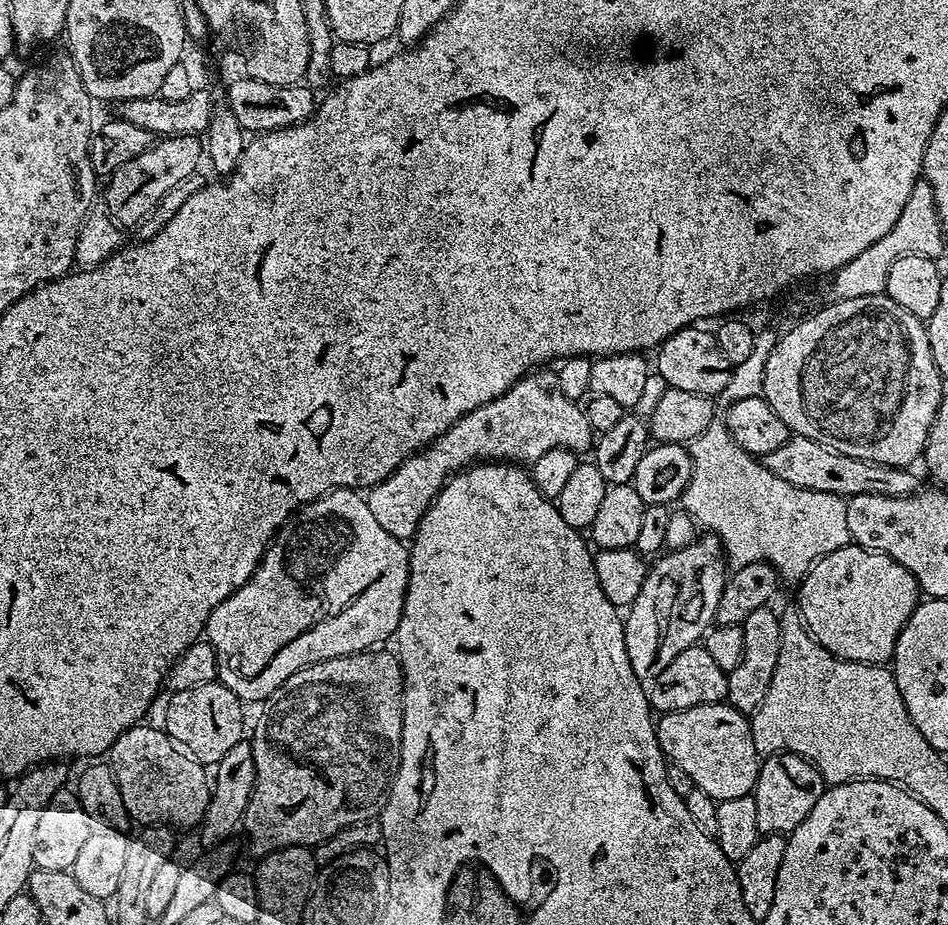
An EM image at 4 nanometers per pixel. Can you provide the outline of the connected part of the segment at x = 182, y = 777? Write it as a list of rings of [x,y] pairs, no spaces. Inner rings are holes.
[[[141,722],[126,730],[110,749],[110,767],[129,817],[134,818],[135,823],[137,820],[140,826],[195,829],[203,821],[212,797],[209,777],[208,780],[204,777],[205,765],[181,750],[163,727],[147,728],[146,725]]]

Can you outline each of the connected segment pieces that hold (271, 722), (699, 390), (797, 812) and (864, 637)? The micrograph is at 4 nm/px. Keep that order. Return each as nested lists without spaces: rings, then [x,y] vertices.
[[[384,650],[358,652],[355,656],[339,656],[306,666],[290,678],[286,678],[286,682],[276,691],[274,699],[267,705],[268,713],[265,714],[260,729],[252,737],[250,736],[256,781],[242,821],[242,828],[248,831],[254,851],[267,854],[278,848],[317,846],[332,836],[338,835],[344,828],[375,821],[384,811],[392,781],[396,779],[396,772],[400,768],[400,747],[404,729],[404,670],[400,667],[399,655],[392,653],[391,656],[388,652],[380,651]]]
[[[689,326],[667,336],[657,347],[654,368],[669,388],[716,398],[722,390],[726,390],[734,366],[730,358],[726,358],[726,354],[722,354],[722,349],[718,347],[715,331],[708,329],[707,332],[704,328],[707,327]]]
[[[778,752],[774,756],[763,757],[760,761],[760,773],[756,779],[756,786],[752,790],[754,806],[758,806],[758,830],[765,836],[779,836],[791,834],[794,829],[814,810],[814,802],[822,798],[825,790],[822,774],[806,758],[793,752]]]
[[[855,542],[817,560],[798,588],[798,615],[810,635],[830,654],[856,664],[887,665],[896,654],[898,634],[922,600],[920,585],[906,566]]]

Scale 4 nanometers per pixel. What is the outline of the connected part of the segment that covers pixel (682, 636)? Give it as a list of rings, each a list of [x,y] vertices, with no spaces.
[[[711,534],[697,535],[691,544],[661,555],[656,562],[647,569],[641,592],[623,617],[626,654],[642,682],[662,674],[682,650],[693,647],[713,627],[726,579],[724,547]]]

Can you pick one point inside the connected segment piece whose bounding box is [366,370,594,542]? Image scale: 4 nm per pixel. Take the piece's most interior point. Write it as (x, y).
(533, 417)

